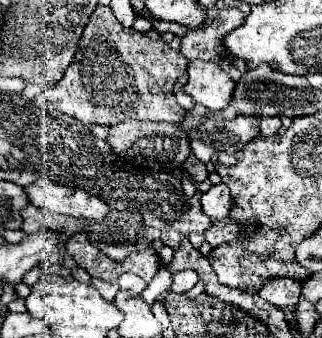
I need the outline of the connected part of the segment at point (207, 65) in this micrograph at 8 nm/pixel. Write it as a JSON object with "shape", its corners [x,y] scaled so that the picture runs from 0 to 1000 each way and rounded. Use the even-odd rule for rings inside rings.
{"shape":[[[606,178],[587,183],[581,213],[587,243],[575,254],[575,272],[593,278],[612,308],[643,314],[655,331],[705,320],[724,290],[730,243],[674,183]]]}

